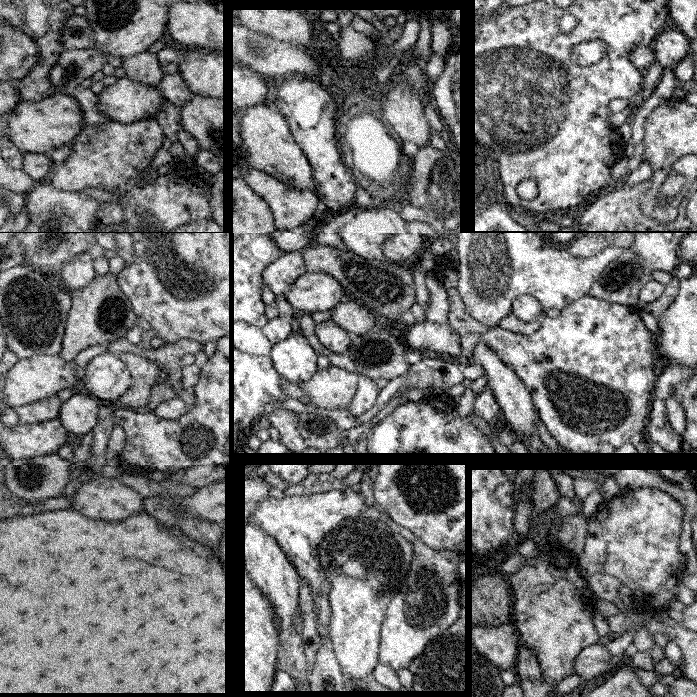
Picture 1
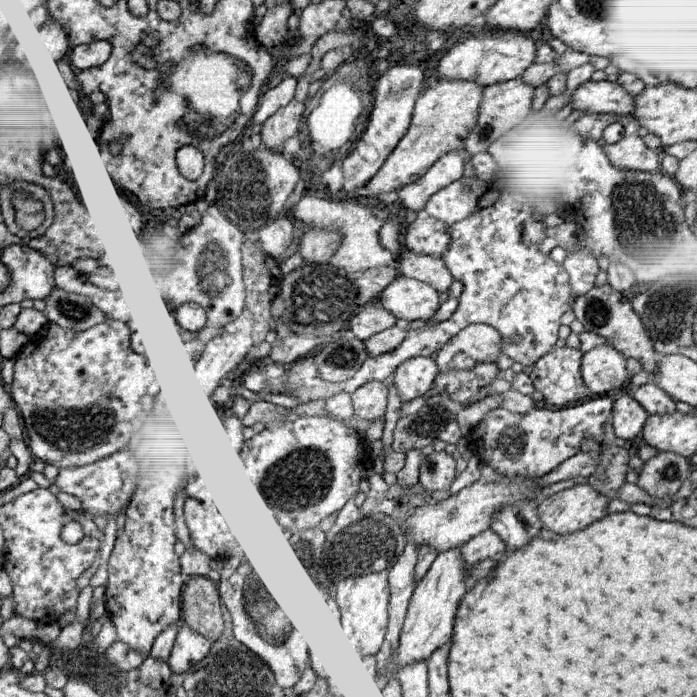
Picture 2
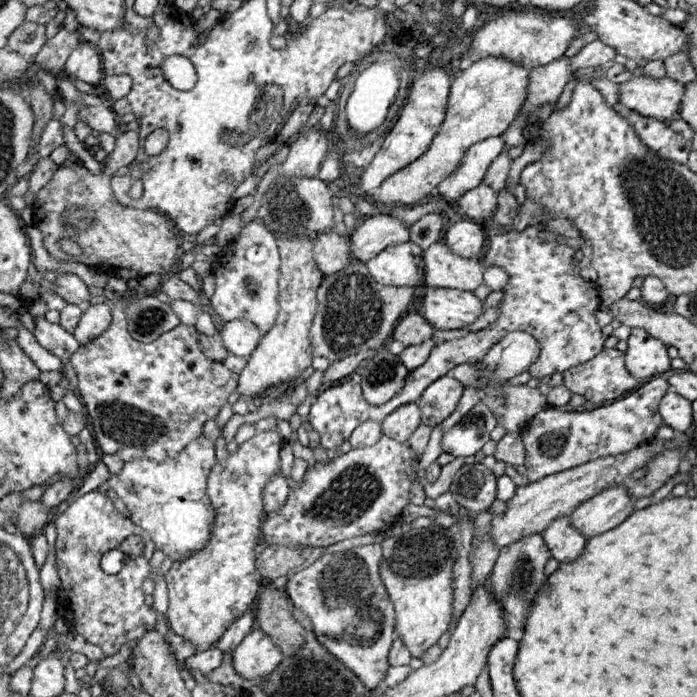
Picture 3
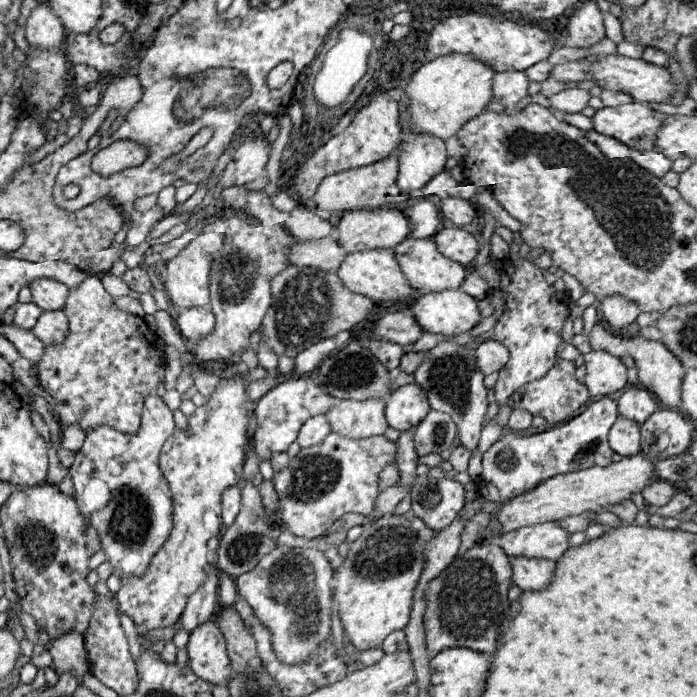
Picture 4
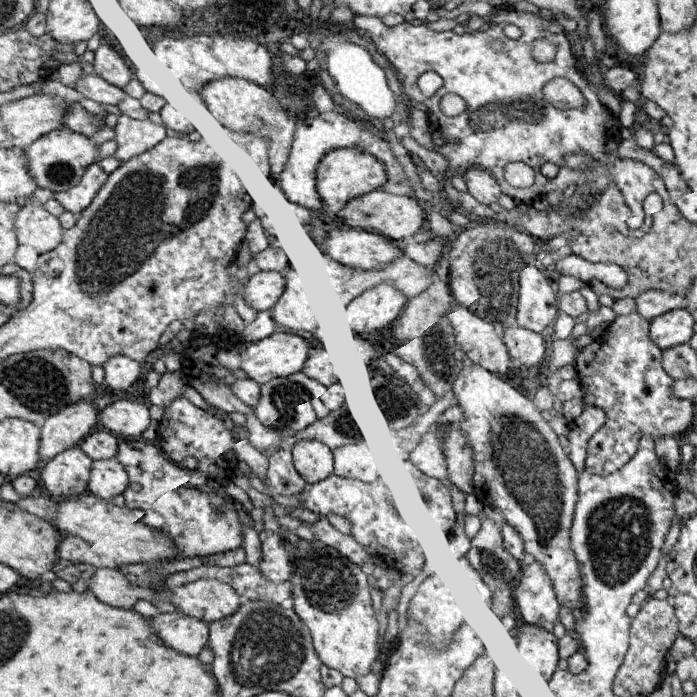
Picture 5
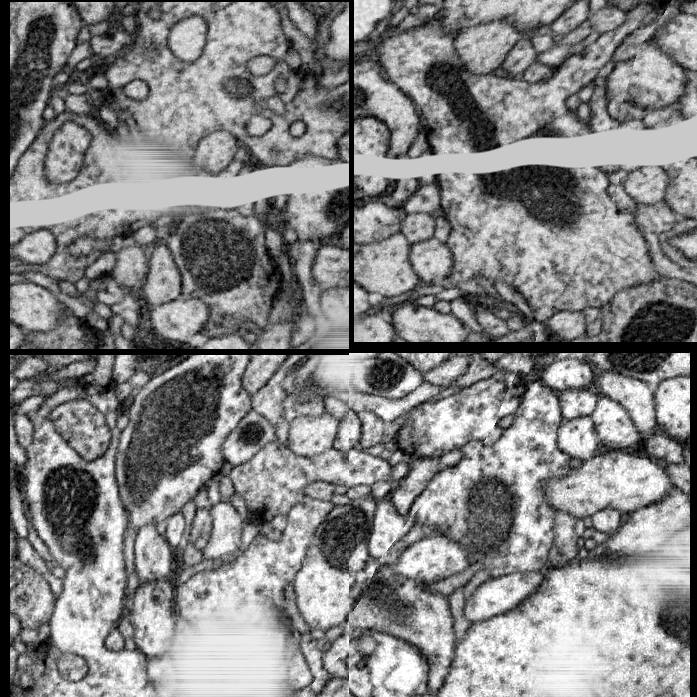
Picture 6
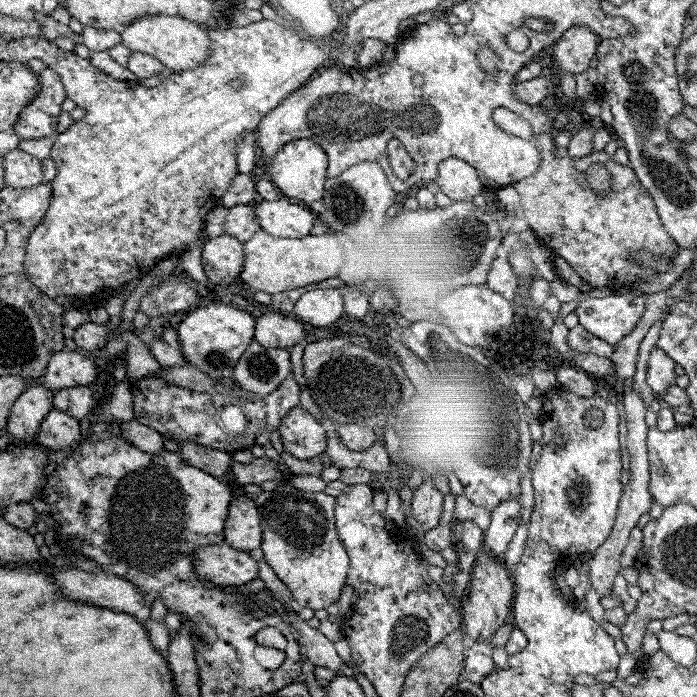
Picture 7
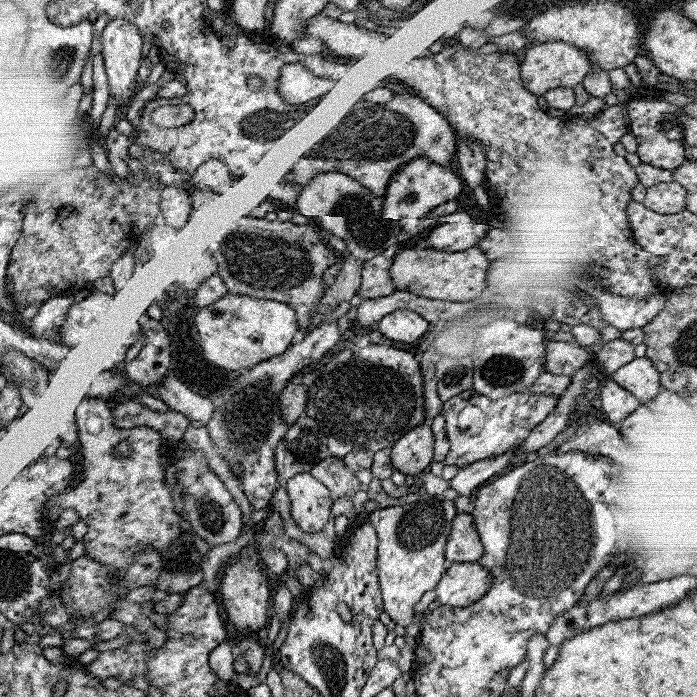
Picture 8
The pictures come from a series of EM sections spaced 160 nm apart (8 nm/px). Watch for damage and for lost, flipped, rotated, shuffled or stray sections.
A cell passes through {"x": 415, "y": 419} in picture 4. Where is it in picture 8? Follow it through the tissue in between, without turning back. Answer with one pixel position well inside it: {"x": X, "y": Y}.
{"x": 413, "y": 454}

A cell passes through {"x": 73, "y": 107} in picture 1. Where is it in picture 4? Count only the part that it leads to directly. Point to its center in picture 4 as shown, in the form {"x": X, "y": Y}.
{"x": 687, "y": 140}

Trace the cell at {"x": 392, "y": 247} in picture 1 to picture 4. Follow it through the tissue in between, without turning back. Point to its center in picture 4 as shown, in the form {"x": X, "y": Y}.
{"x": 361, "y": 231}

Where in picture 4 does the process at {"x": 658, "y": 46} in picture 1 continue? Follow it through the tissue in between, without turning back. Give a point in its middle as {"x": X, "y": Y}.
{"x": 44, "y": 30}

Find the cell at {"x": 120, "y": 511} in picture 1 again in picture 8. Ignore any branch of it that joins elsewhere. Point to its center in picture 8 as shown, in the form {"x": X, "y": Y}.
{"x": 463, "y": 584}

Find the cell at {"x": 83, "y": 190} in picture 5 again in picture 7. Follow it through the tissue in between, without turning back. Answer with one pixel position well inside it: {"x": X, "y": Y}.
{"x": 38, "y": 120}

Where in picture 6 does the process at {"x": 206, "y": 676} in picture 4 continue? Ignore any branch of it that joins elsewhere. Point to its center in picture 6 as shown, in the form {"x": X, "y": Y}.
{"x": 154, "y": 617}

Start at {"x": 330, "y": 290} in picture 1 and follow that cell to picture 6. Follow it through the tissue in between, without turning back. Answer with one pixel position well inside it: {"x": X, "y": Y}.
{"x": 437, "y": 336}

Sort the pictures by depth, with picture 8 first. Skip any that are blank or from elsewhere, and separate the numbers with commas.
8, 7, 6, 5, 4, 3, 2, 1

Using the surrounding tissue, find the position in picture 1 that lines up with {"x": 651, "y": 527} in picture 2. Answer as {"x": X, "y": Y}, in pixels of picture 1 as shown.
{"x": 44, "y": 527}

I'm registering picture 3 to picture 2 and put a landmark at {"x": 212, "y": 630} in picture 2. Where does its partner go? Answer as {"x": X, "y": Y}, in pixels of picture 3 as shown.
{"x": 286, "y": 633}

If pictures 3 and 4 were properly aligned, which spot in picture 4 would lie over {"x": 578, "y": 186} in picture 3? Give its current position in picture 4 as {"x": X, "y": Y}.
{"x": 555, "y": 193}

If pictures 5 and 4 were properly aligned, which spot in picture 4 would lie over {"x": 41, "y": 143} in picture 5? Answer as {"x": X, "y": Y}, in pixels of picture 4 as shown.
{"x": 667, "y": 112}

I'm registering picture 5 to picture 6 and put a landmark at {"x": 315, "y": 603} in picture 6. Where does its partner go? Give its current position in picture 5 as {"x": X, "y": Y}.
{"x": 348, "y": 642}

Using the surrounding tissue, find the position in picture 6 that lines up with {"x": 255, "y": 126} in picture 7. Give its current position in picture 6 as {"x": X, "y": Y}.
{"x": 419, "y": 117}

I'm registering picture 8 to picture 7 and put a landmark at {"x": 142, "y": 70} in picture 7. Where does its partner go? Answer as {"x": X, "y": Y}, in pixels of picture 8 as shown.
{"x": 561, "y": 102}

